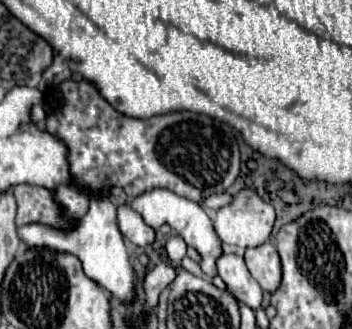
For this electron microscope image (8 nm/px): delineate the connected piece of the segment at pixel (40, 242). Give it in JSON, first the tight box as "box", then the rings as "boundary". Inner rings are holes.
{"box":[18,196,136,304],"boundary":[[[94,196],[88,214],[80,218],[72,232],[62,232],[44,224],[28,224],[18,228],[18,238],[28,248],[48,248],[62,254],[74,254],[82,262],[86,276],[108,290],[112,298],[120,300],[122,304],[132,304],[136,300],[136,272],[130,262],[124,234],[116,224],[116,206],[108,198]]]}

